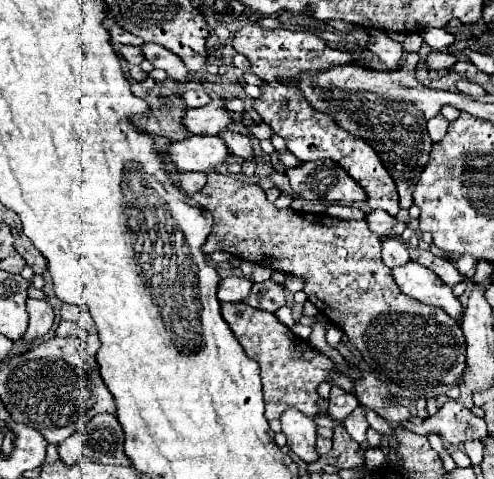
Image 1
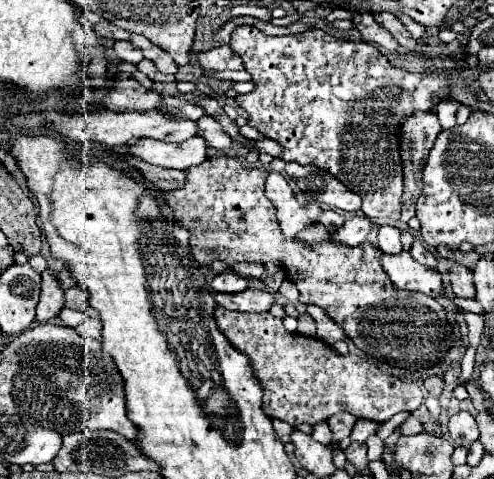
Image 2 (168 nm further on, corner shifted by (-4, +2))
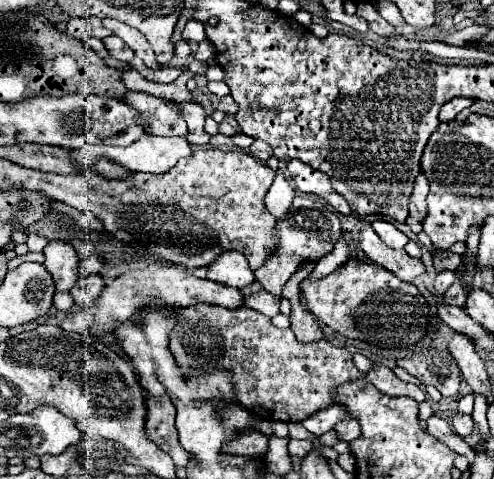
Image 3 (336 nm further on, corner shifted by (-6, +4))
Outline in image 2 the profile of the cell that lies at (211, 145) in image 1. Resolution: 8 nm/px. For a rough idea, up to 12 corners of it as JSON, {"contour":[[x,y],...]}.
{"contour":[[138,140],[128,154],[160,168],[186,170],[206,160],[208,144]]}

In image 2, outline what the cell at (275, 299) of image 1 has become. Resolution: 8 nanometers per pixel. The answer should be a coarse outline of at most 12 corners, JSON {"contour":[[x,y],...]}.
{"contour":[[248,288],[238,294],[210,290],[226,310],[264,312],[274,304],[270,292]]}

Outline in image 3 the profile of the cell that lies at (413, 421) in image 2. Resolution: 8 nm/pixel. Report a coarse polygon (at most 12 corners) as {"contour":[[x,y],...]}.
{"contour":[[444,418],[426,420],[428,432],[472,462],[472,448],[450,430]]}

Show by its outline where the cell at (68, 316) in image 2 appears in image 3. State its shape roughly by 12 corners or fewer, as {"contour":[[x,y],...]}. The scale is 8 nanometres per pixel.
{"contour":[[56,292],[54,306],[70,312],[74,300],[68,292]]}

